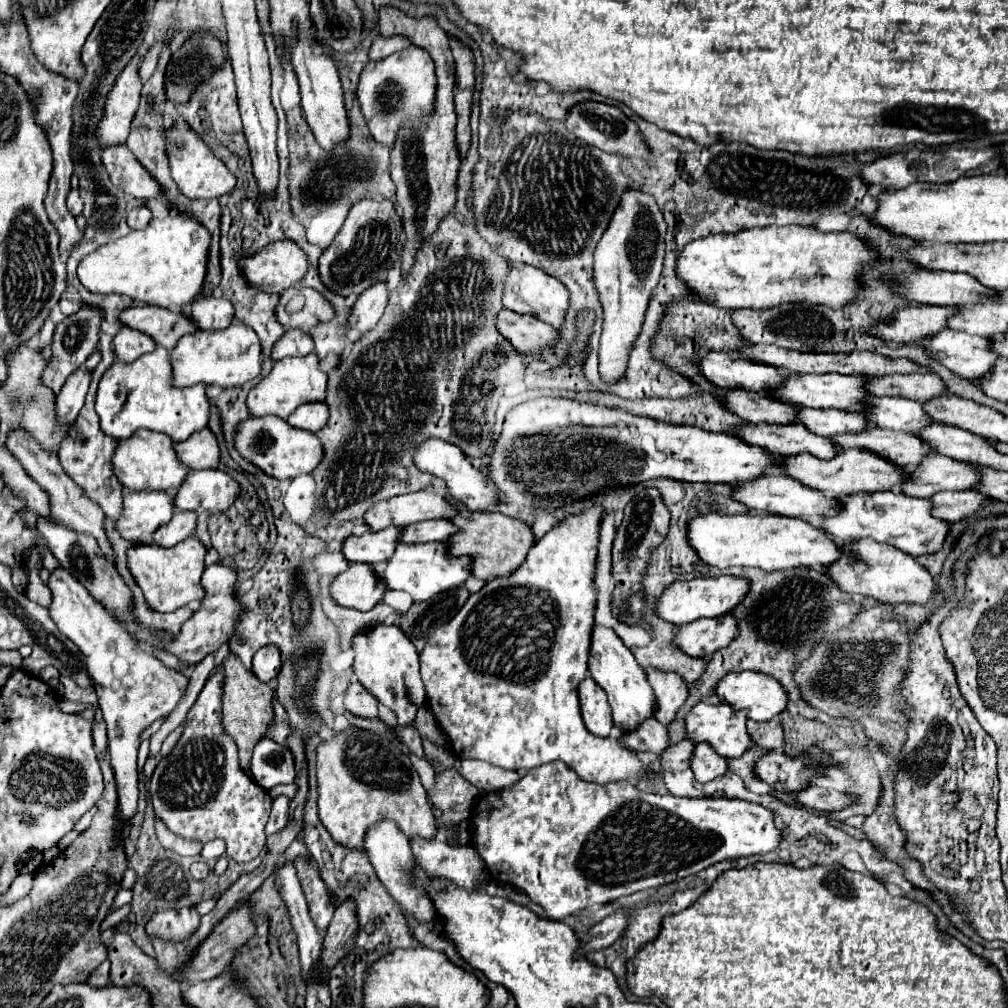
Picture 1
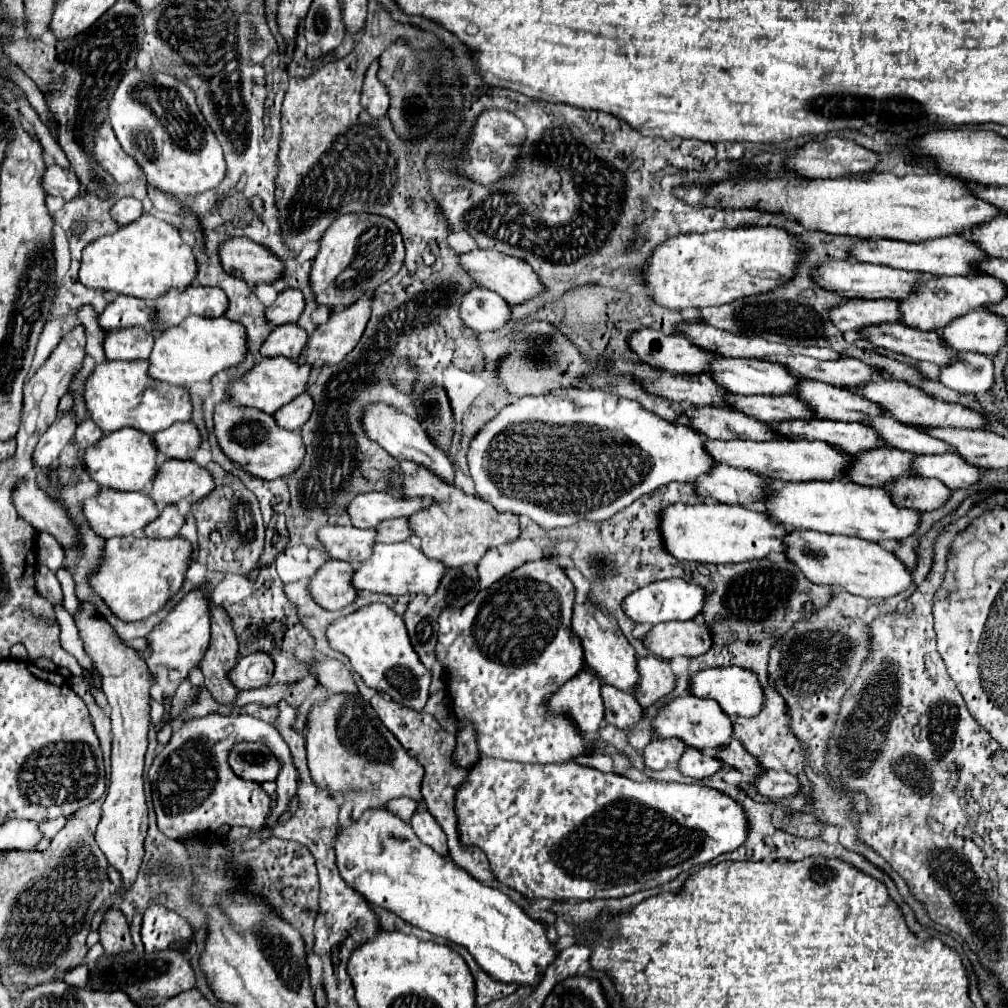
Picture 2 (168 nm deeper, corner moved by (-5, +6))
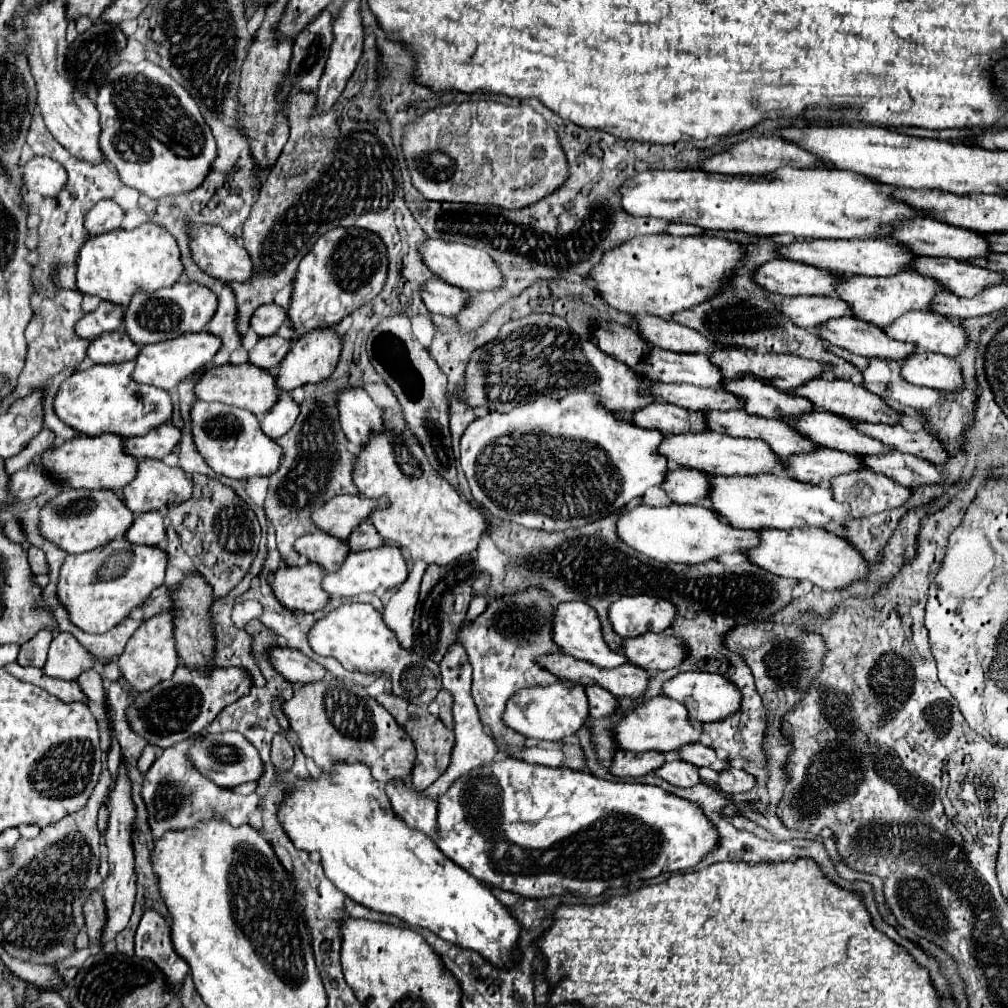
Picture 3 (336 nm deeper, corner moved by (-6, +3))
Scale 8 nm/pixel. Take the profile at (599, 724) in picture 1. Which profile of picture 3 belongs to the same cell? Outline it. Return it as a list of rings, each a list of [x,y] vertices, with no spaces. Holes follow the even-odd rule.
[[[555,681],[547,687],[525,687],[509,697],[503,713],[503,723],[527,739],[559,741],[573,735],[583,727],[587,713],[587,697],[583,697],[583,685],[573,681]]]

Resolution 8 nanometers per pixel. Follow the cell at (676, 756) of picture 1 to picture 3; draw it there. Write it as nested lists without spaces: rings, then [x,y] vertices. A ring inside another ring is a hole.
[[[615,751],[613,763],[607,769],[615,777],[641,777],[659,769],[659,765],[663,763],[665,763],[665,755],[655,751],[645,751],[645,753]]]

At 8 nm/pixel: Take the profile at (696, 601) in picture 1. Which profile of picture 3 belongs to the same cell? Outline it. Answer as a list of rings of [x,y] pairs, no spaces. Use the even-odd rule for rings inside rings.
[[[643,595],[621,597],[619,601],[615,601],[609,607],[611,627],[623,639],[639,637],[643,633],[661,633],[667,629],[667,625],[671,625],[671,617],[675,617],[675,605],[671,605],[669,601],[663,601],[659,597],[643,597]]]

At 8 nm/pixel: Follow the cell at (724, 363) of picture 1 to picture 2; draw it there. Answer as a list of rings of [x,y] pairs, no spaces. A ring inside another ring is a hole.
[[[652,328],[628,334],[628,344],[642,362],[672,374],[706,374],[710,362],[718,358],[718,354],[690,344],[688,338],[666,336]]]

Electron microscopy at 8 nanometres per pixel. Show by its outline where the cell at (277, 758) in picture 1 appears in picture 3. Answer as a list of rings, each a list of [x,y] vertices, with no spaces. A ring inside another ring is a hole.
[[[233,731],[205,733],[205,737],[201,735],[187,751],[187,759],[195,765],[199,773],[203,773],[219,787],[235,787],[247,781],[257,781],[263,773],[263,763],[259,759],[257,749],[241,733],[233,733]]]

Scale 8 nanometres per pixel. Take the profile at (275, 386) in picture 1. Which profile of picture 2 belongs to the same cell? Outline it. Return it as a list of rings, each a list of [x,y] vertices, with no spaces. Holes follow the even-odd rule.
[[[284,356],[264,358],[242,380],[238,380],[238,382],[234,382],[234,386],[230,386],[230,396],[234,400],[238,400],[242,406],[254,406],[258,410],[274,414],[276,410],[286,406],[286,402],[290,402],[296,396],[300,396],[302,392],[306,392],[310,372],[312,372],[310,364],[300,366],[296,360],[284,358]]]

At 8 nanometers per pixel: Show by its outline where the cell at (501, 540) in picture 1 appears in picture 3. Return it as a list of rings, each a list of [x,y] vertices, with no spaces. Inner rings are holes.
[[[391,409],[383,411],[383,429],[381,433],[371,433],[365,447],[357,455],[355,467],[353,467],[353,483],[359,489],[361,497],[387,497],[385,509],[375,509],[369,515],[369,521],[377,529],[377,533],[385,539],[391,539],[397,543],[403,551],[411,555],[411,559],[421,559],[425,563],[437,563],[447,565],[461,557],[463,553],[471,553],[477,549],[479,537],[487,529],[487,521],[479,511],[473,511],[469,501],[465,501],[427,461],[427,455],[417,441],[417,437],[407,427],[401,413],[393,413]]]

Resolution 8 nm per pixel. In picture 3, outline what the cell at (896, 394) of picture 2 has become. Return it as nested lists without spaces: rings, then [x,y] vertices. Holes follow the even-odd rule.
[[[811,379],[811,381],[795,387],[795,389],[789,389],[789,393],[795,395],[795,397],[803,397],[803,399],[811,401],[813,409],[817,409],[817,411],[835,413],[839,417],[853,419],[853,421],[893,425],[893,423],[897,423],[901,419],[901,413],[897,413],[889,405],[885,405],[885,401],[881,397],[877,397],[871,391],[867,391],[865,387],[853,385],[849,381],[839,381],[839,379]]]

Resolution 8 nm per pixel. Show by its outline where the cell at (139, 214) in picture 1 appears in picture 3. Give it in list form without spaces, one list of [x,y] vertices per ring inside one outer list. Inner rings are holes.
[[[101,199],[97,205],[93,205],[87,211],[85,217],[85,229],[91,233],[91,237],[119,229],[123,221],[123,209],[113,201],[113,199]]]

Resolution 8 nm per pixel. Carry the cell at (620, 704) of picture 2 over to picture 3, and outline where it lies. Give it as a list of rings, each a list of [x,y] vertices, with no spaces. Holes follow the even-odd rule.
[[[585,685],[585,693],[589,699],[589,715],[591,717],[599,719],[599,717],[607,717],[615,711],[617,701],[607,689],[603,689],[599,685]]]

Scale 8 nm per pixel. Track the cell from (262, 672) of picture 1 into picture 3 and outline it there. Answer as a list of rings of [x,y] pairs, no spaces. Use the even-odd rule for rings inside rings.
[[[187,665],[177,667],[173,679],[161,681],[149,691],[139,693],[127,707],[127,723],[141,735],[149,745],[167,749],[191,735],[201,733],[227,705],[245,697],[251,689],[251,679],[243,669],[189,669]]]

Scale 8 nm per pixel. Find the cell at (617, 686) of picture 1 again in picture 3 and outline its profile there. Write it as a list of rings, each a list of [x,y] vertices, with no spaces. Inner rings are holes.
[[[567,601],[567,603],[555,605],[551,635],[553,635],[553,643],[561,649],[561,653],[571,655],[575,659],[583,659],[599,667],[619,667],[627,661],[623,655],[607,647],[601,635],[601,623],[599,623],[599,617],[595,615],[595,609],[591,609],[591,605],[585,605],[583,601]]]

